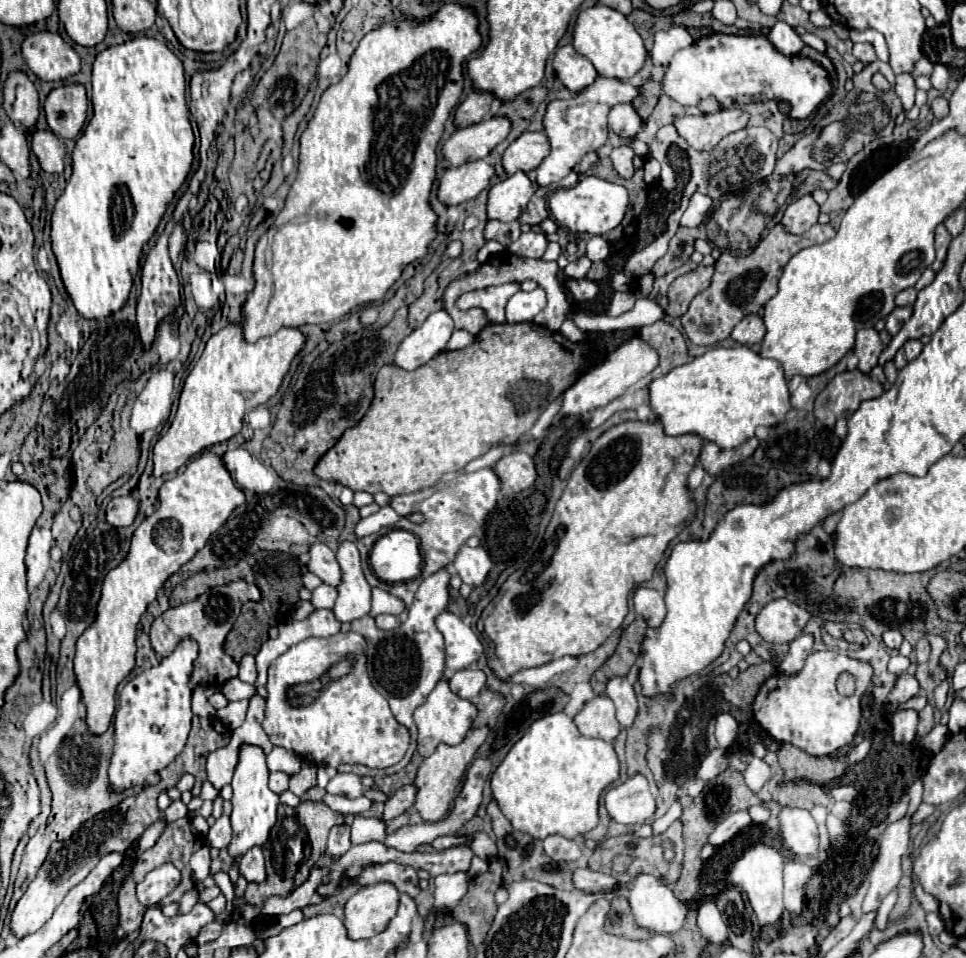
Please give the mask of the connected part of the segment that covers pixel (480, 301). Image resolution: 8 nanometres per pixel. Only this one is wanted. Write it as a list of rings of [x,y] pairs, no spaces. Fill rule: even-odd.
[[[507,283],[507,285],[499,285],[499,287],[479,289],[475,293],[465,293],[463,297],[459,297],[459,309],[479,307],[479,309],[485,311],[489,323],[499,325],[499,323],[505,323],[505,305],[507,305],[507,301],[519,289],[521,289],[519,283]]]

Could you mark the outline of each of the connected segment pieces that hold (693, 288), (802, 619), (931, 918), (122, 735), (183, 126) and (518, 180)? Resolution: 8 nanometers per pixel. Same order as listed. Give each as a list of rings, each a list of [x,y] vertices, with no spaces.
[[[699,265],[695,271],[677,277],[669,287],[667,293],[669,305],[665,313],[669,317],[681,317],[687,311],[691,299],[709,287],[711,277],[713,277],[713,267],[705,267],[705,265]]]
[[[775,599],[763,607],[755,627],[769,643],[791,643],[803,633],[803,627],[813,615],[789,599]]]
[[[927,913],[927,925],[932,936],[938,936],[945,929],[945,923],[939,913]]]
[[[183,639],[175,651],[155,667],[141,671],[125,683],[115,713],[115,749],[109,765],[113,789],[141,787],[149,773],[165,769],[185,747],[191,729],[191,673],[197,659],[197,641]]]
[[[139,35],[97,55],[93,63],[93,119],[77,139],[71,179],[51,215],[51,245],[61,279],[77,313],[85,319],[105,319],[125,305],[143,245],[155,235],[167,205],[191,171],[193,143],[183,65],[165,43]]]
[[[517,171],[505,181],[499,181],[489,189],[489,201],[487,201],[489,219],[499,219],[499,221],[519,219],[521,211],[525,209],[533,193],[535,193],[533,183],[523,171]]]

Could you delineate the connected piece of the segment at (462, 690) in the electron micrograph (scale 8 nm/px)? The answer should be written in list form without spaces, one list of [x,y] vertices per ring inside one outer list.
[[[467,667],[463,671],[457,671],[449,677],[451,681],[451,691],[457,693],[463,699],[471,699],[477,697],[481,693],[481,689],[485,687],[485,673],[477,667]]]

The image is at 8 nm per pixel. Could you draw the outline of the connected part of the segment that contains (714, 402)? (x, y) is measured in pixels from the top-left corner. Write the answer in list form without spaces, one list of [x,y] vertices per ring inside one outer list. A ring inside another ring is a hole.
[[[745,345],[731,349],[713,347],[691,363],[653,379],[649,389],[651,407],[667,435],[695,433],[707,441],[715,441],[723,449],[739,447],[755,435],[759,425],[779,425],[791,409],[783,365],[761,357]]]

